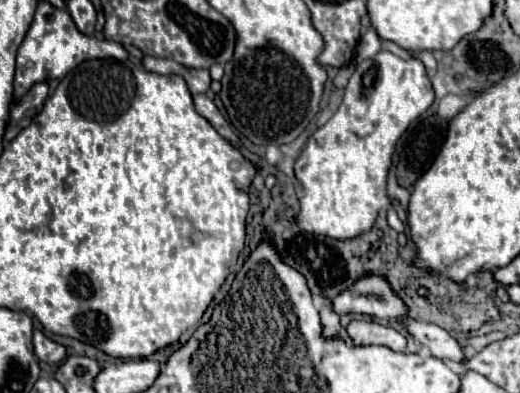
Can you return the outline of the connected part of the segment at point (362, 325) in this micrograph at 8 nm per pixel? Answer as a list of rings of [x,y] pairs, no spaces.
[[[351,321],[347,333],[353,345],[385,345],[393,351],[405,351],[405,337],[389,327],[371,321]]]

